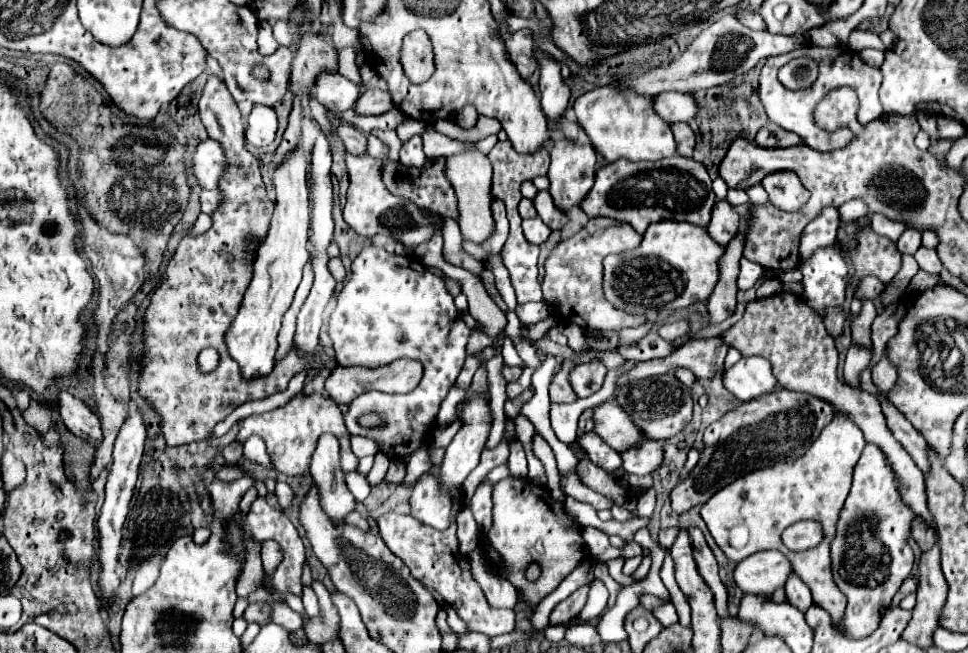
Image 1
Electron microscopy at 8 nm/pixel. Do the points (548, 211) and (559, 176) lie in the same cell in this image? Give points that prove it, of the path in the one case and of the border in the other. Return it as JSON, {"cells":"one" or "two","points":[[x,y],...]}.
{"cells":"two","points":[[549,190],[549,193],[551,193],[551,195],[553,196],[554,202],[559,206],[559,209],[562,209],[565,213],[568,213]]}

